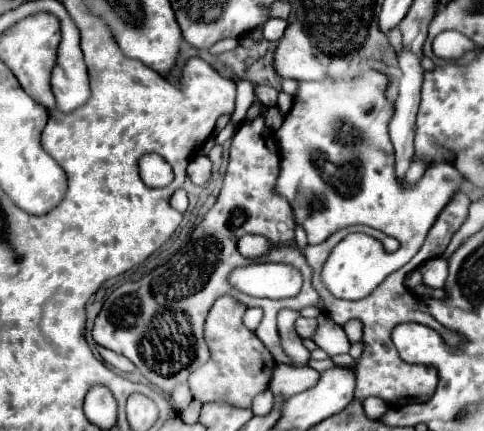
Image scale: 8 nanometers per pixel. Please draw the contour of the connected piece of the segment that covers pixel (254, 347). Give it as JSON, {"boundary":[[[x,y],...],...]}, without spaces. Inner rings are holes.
{"boundary":[[[219,297],[211,311],[209,311],[209,317],[207,317],[207,323],[205,323],[205,341],[207,341],[207,347],[209,347],[209,353],[211,353],[211,359],[199,367],[197,371],[193,371],[189,375],[189,385],[191,385],[191,393],[195,399],[203,401],[203,403],[209,403],[209,401],[227,401],[231,405],[237,405],[237,407],[251,407],[251,401],[257,393],[265,391],[267,385],[269,385],[269,379],[271,379],[271,373],[273,373],[273,367],[275,367],[275,361],[271,357],[271,353],[267,351],[267,347],[259,341],[259,337],[249,331],[243,321],[241,321],[241,315],[243,315],[245,307],[243,305],[237,305],[235,299],[231,297]]]}

